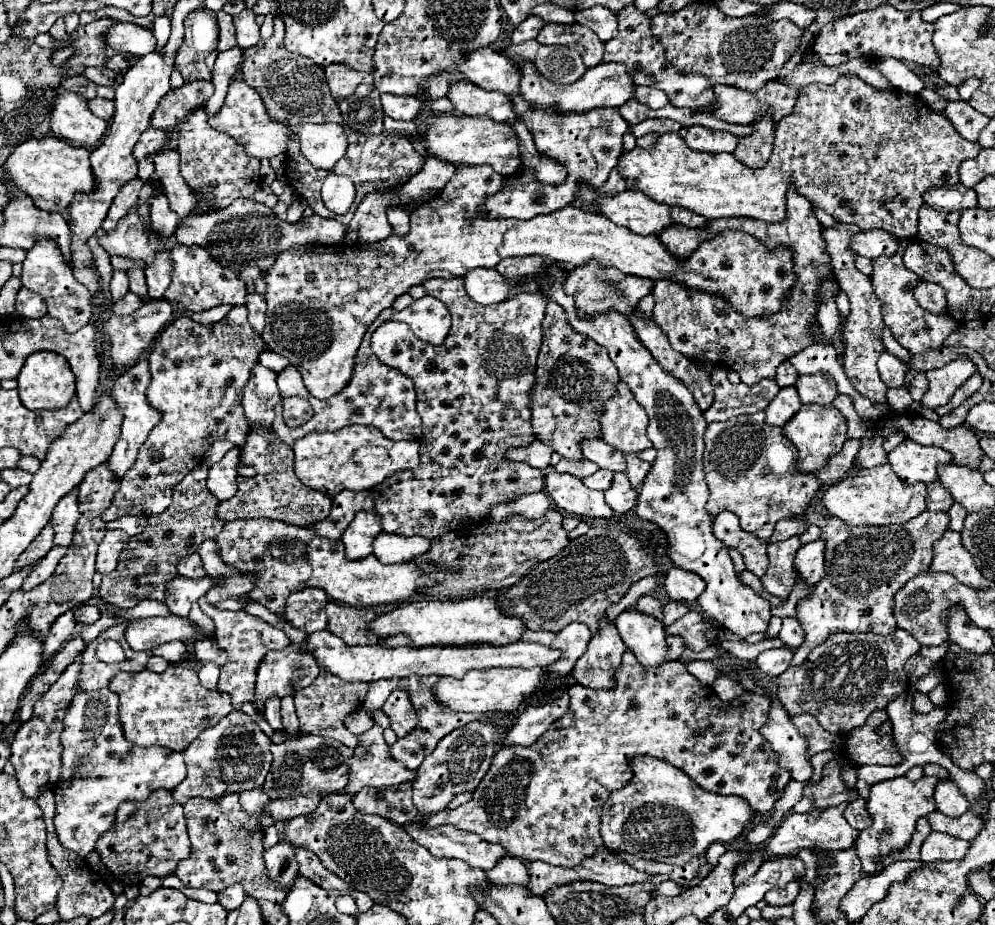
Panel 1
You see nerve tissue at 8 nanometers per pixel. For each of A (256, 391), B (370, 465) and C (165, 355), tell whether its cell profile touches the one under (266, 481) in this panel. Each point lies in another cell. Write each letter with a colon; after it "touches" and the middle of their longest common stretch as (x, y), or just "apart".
A: touches (260, 425)
B: touches (301, 480)
C: touches (246, 438)

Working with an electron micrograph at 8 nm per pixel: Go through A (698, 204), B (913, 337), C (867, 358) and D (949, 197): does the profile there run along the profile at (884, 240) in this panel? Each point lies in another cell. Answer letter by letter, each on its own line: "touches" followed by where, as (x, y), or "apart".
A: touches (881, 228)
B: touches (892, 254)
C: touches (850, 246)
D: apart

